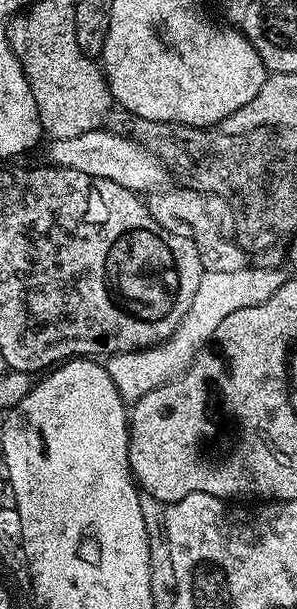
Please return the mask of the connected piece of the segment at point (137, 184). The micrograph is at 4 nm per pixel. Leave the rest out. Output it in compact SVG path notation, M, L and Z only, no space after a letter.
M105 129L80 133L80 137L64 137L50 139L46 155L55 167L80 169L80 173L88 173L94 179L104 177L108 181L116 181L116 185L124 185L124 189L135 193L154 193L167 186L168 172L148 149L144 149L136 141L123 135L117 135Z

